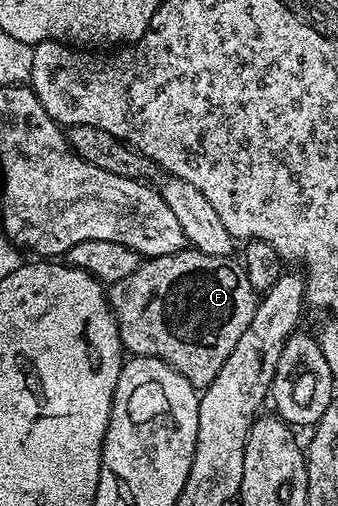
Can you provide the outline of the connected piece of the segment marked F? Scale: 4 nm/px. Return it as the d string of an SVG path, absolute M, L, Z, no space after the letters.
M184 250L168 256L152 256L144 259L139 268L133 270L133 274L129 274L129 278L121 278L121 282L110 285L109 303L111 315L115 317L119 327L119 337L123 347L131 356L148 356L149 358L164 360L170 368L176 368L196 390L202 390L207 387L209 382L213 382L213 378L217 378L217 370L221 370L221 366L225 366L225 358L229 358L229 354L233 354L233 346L237 346L241 334L245 334L245 326L249 326L249 322L253 322L257 293L252 288L247 272L238 259L231 256L210 256L194 250Z

